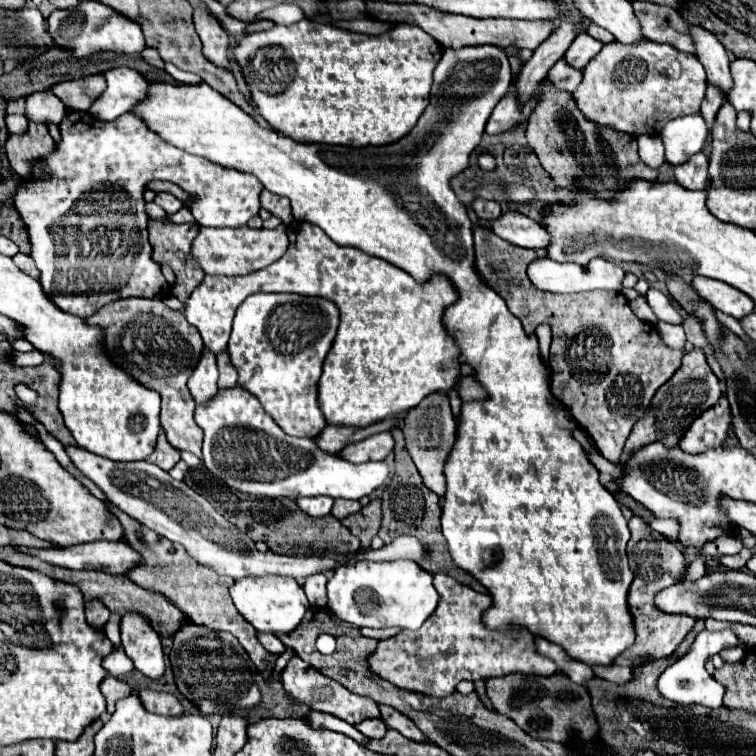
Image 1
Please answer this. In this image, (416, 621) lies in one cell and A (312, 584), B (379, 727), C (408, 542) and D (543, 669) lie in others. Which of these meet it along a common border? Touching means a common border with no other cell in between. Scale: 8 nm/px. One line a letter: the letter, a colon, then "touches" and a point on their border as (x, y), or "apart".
A: touches (325, 591)
B: apart
C: touches (385, 560)
D: touches (437, 603)

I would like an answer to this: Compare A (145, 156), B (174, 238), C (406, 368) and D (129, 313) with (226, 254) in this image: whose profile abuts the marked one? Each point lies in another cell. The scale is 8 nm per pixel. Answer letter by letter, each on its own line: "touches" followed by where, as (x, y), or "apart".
A: touches (223, 227)
B: touches (192, 256)
C: touches (258, 269)
D: apart

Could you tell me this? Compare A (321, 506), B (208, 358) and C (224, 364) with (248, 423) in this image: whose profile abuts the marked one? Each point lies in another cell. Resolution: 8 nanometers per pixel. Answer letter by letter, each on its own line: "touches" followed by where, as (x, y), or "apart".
A: touches (314, 496)
B: touches (210, 399)
C: touches (227, 388)

